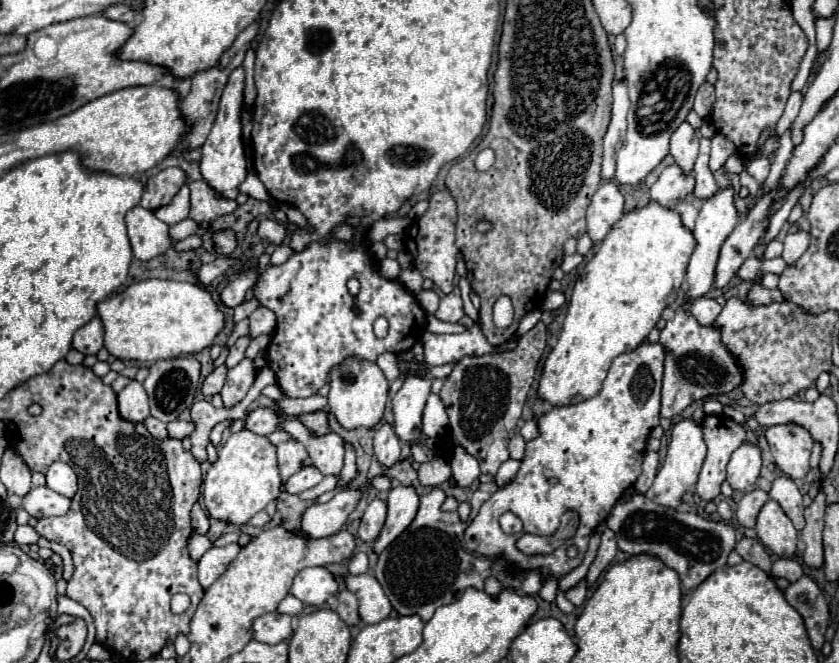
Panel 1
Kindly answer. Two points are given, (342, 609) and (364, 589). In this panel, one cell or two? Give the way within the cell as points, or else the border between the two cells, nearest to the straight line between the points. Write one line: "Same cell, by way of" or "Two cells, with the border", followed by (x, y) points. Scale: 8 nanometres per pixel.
Two cells, with the border (347, 589), (357, 596), (358, 614), (360, 617), (361, 624)

